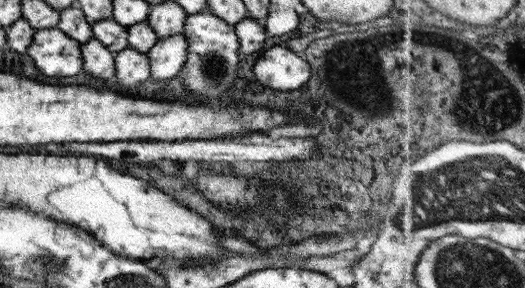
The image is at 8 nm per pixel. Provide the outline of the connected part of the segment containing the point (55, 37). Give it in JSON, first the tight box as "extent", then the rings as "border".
{"extent":[26,26,83,77],"border":[[[56,26],[36,30],[26,54],[33,61],[35,70],[43,76],[74,77],[83,66],[80,45]]]}

